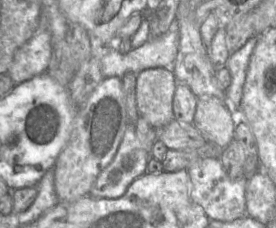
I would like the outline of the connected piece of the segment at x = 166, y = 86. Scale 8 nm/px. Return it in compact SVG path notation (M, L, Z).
M150 68L136 78L136 102L139 115L159 129L175 120L173 97L177 81L172 71Z

